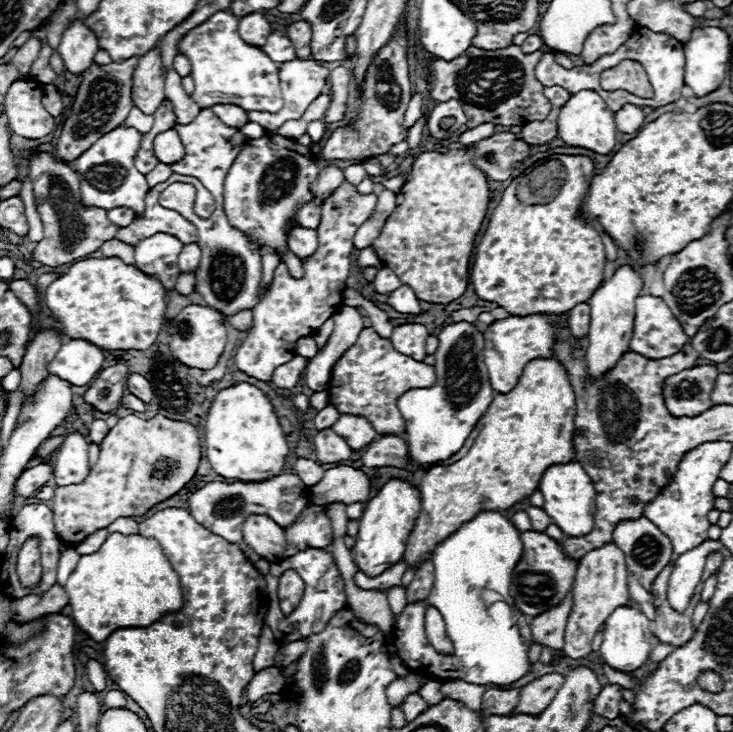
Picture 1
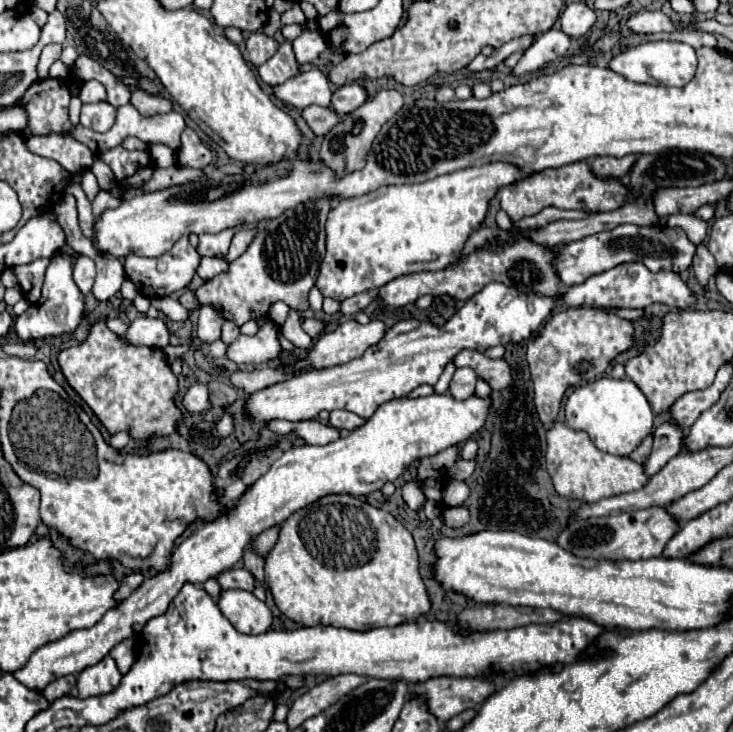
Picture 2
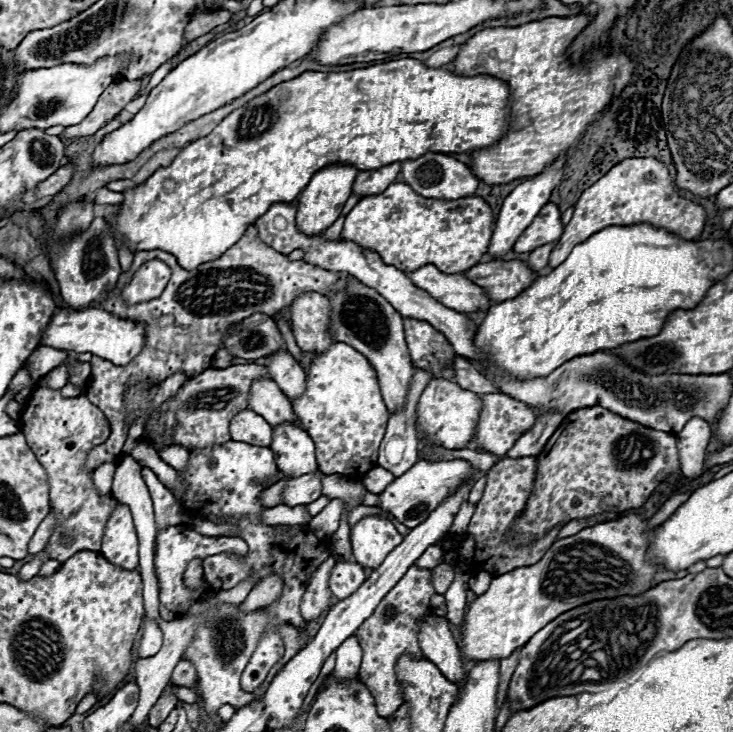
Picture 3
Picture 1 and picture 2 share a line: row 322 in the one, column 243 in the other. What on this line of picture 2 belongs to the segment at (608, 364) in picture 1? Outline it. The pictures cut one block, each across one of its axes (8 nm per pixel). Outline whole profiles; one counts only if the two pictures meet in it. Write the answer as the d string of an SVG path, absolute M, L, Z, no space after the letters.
M222 590L218 608L242 634L262 634L272 624L270 608L246 590Z

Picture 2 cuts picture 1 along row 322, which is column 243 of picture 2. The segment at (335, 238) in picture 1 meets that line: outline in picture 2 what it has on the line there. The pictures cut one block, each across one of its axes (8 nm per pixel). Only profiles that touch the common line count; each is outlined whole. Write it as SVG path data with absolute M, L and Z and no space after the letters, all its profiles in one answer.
M328 198L304 202L294 210L284 212L282 216L268 222L268 226L258 232L246 252L228 264L228 270L204 282L196 296L202 304L214 306L226 320L234 320L242 326L248 320L266 316L270 304L276 300L286 302L290 308L304 312L308 310L308 292L316 282L320 262L326 254L324 246L324 224L332 208Z

